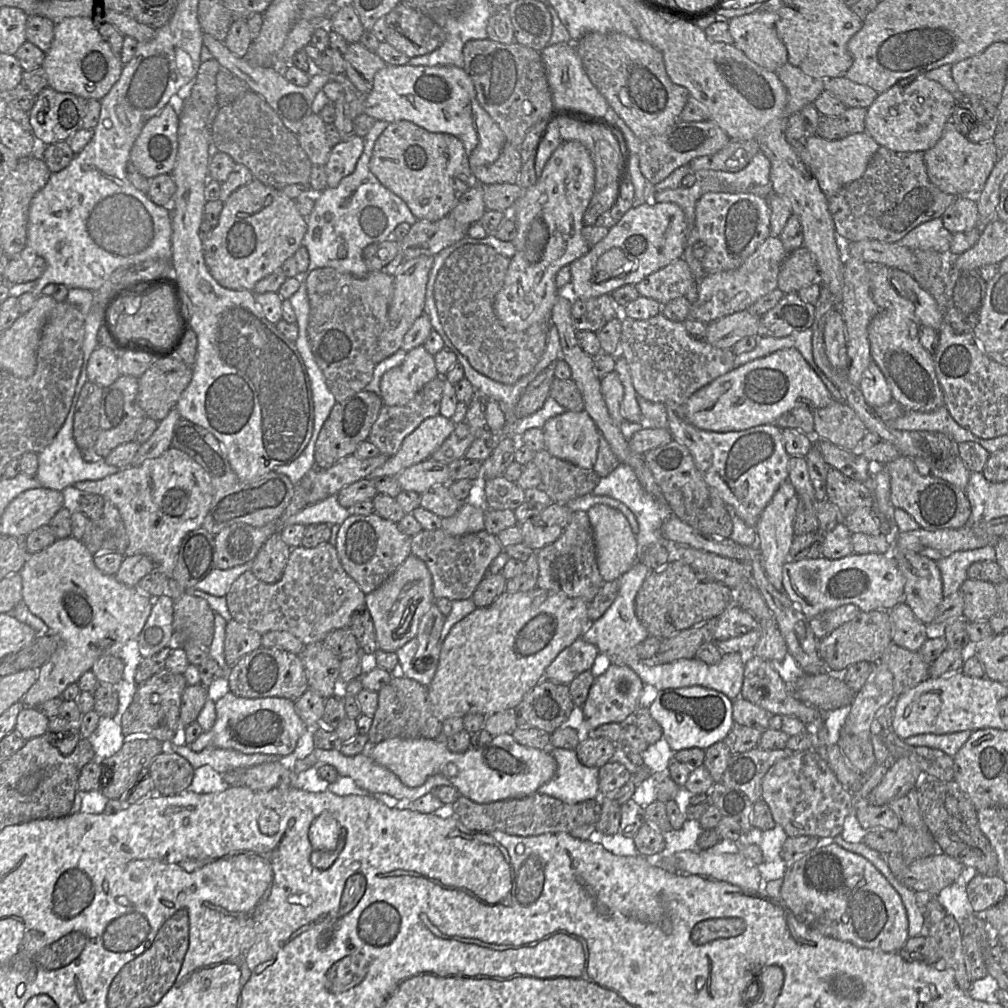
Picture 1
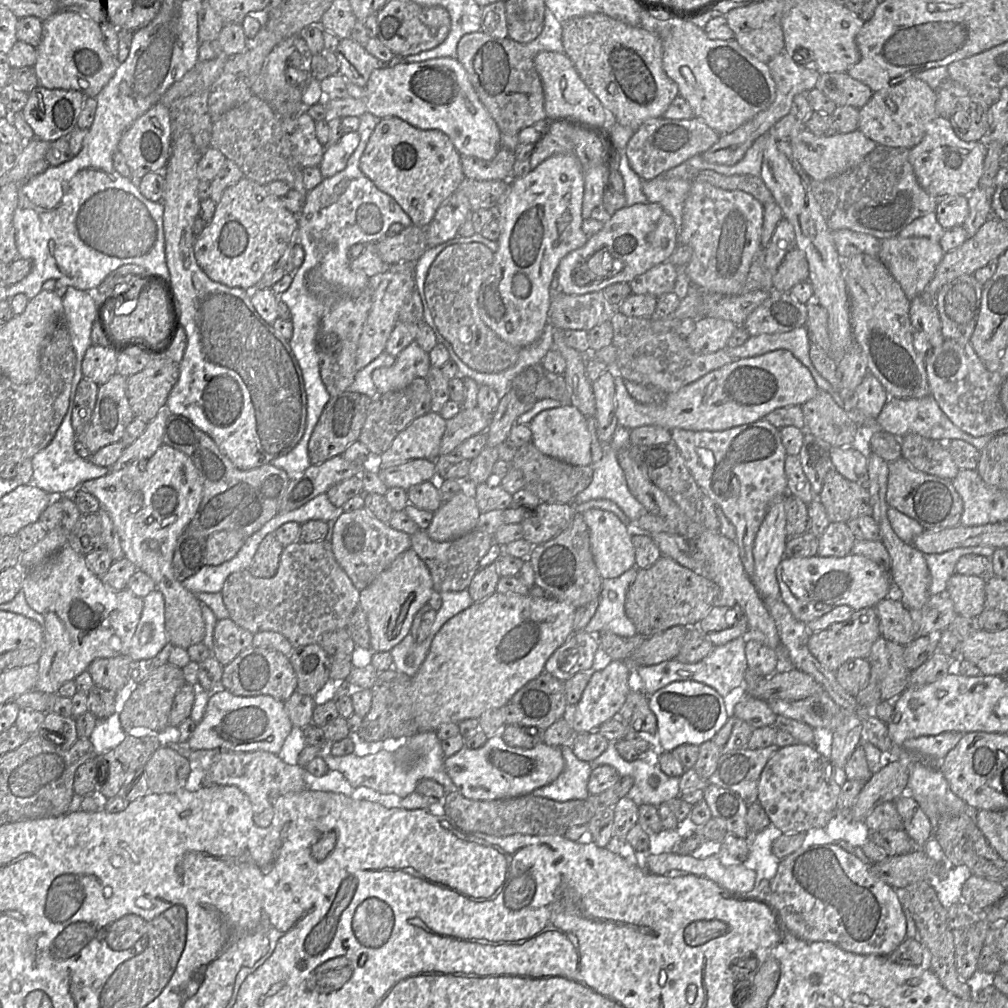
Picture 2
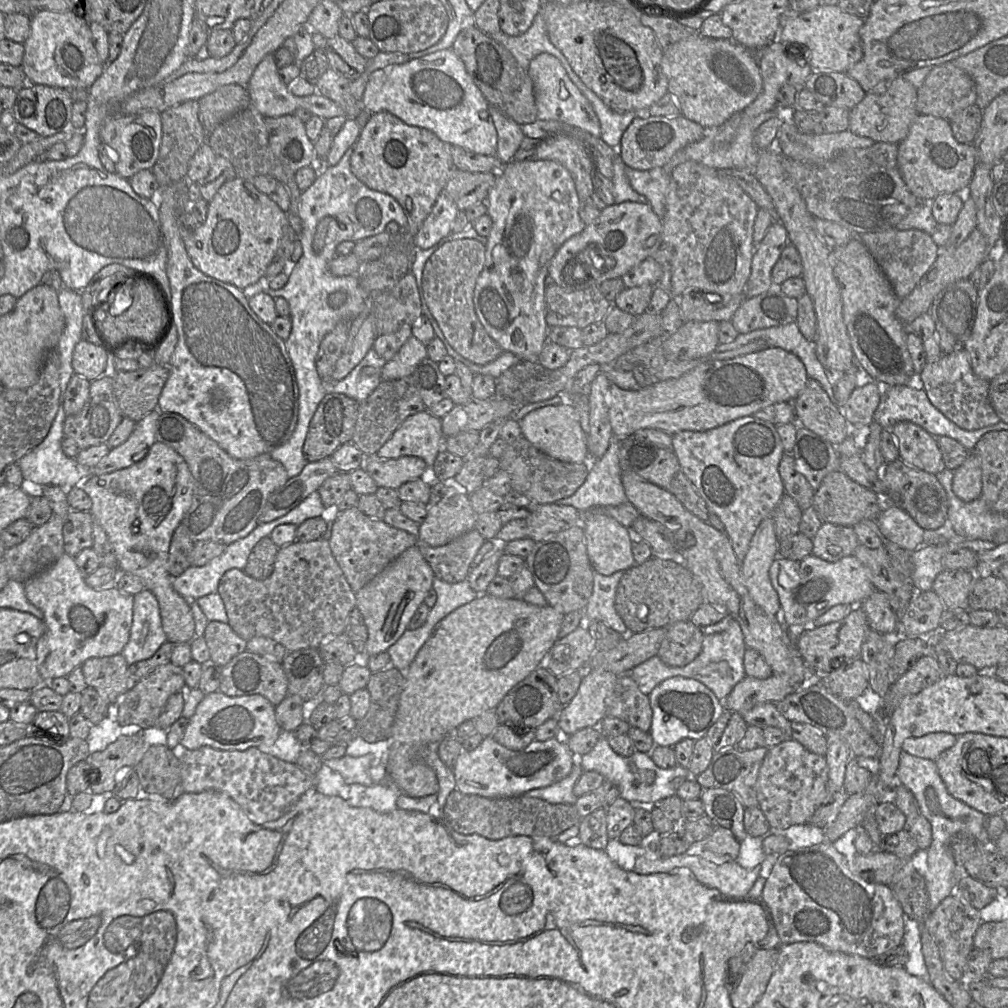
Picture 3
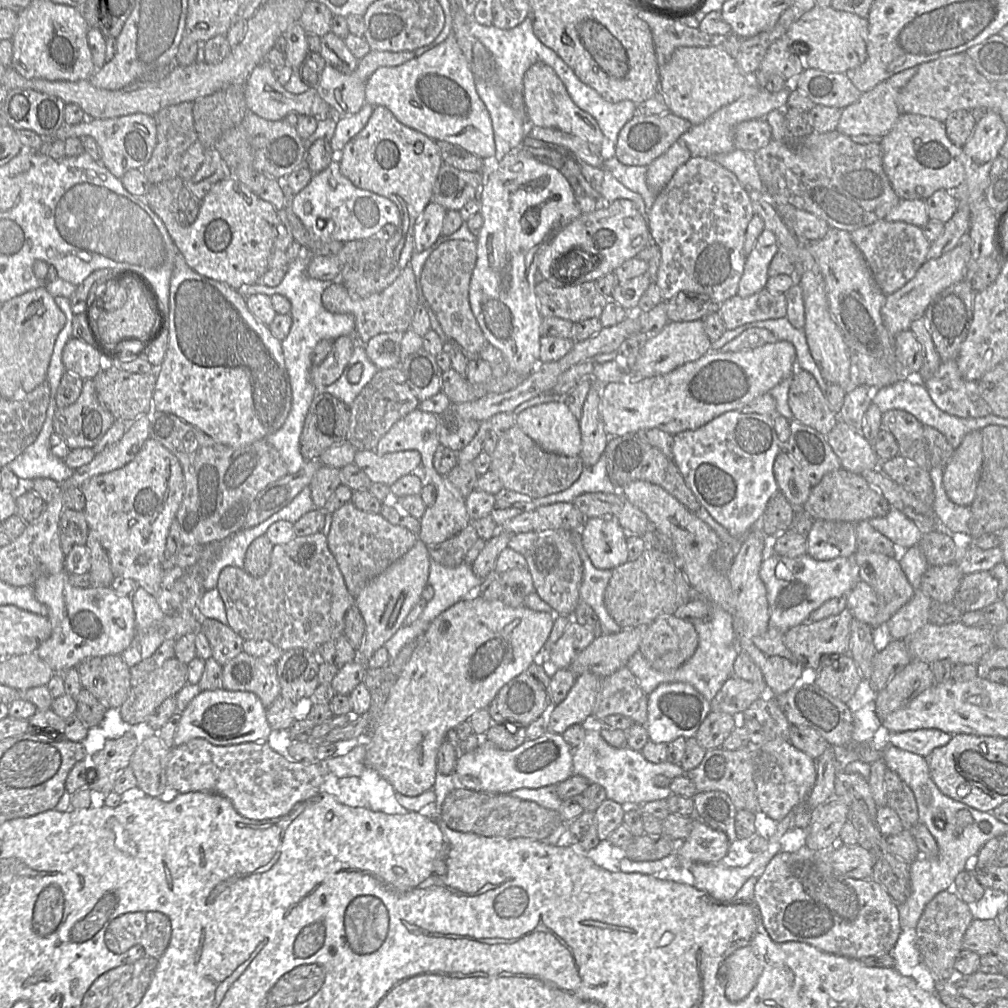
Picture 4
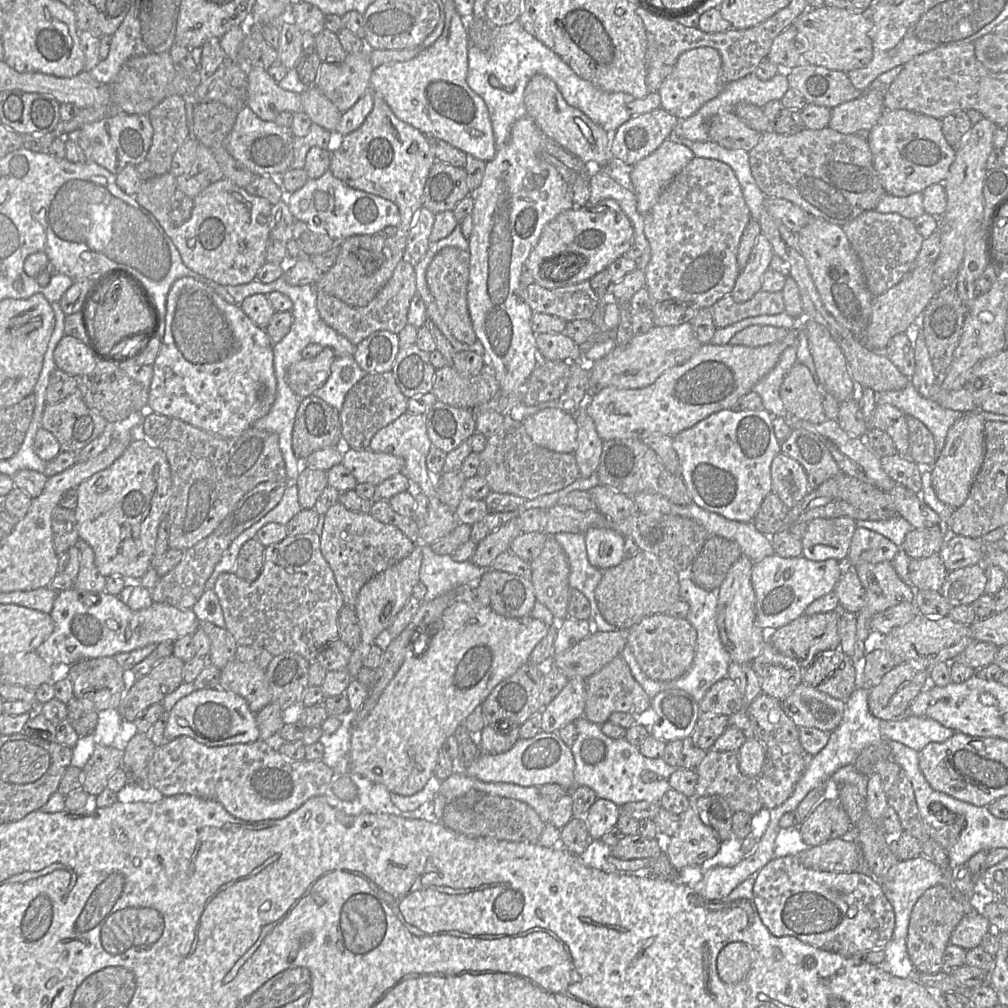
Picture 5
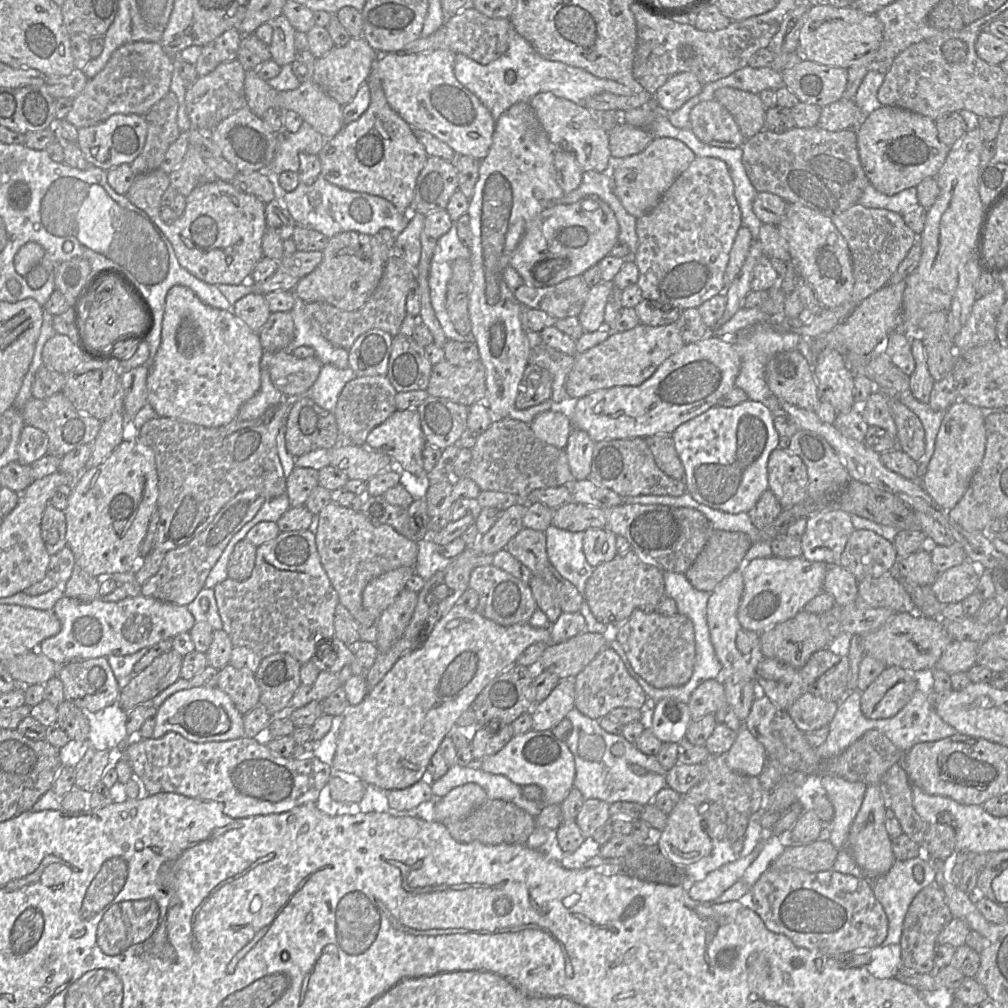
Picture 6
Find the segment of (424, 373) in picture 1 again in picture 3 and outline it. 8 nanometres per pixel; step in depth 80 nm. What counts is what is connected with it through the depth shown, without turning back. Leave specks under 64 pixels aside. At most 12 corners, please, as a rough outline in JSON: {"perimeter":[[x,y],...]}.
{"perimeter":[[412,335],[378,371],[382,381],[408,377],[425,357]]}

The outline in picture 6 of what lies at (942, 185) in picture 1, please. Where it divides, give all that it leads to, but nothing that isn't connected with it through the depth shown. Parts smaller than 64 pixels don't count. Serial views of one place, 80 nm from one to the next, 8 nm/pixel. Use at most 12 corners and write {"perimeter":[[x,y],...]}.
{"perimeter":[[895,106],[856,134],[888,196],[935,177],[950,151],[934,120]]}

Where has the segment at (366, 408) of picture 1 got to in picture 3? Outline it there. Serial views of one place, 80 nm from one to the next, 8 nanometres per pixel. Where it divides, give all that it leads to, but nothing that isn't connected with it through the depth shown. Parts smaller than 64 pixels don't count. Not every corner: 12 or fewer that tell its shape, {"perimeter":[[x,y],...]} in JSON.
{"perimeter":[[324,396],[303,444],[308,462],[351,442],[359,403]]}

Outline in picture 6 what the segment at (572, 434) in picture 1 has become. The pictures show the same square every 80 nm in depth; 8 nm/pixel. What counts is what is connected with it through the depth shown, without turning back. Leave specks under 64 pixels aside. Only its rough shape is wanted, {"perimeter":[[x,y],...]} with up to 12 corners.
{"perimeter":[[569,409],[545,411],[529,425],[560,449],[574,428]]}

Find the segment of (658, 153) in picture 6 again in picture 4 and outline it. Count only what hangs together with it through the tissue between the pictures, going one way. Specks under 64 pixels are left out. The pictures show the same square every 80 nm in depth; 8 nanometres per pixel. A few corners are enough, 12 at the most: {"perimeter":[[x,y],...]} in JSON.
{"perimeter":[[675,142],[647,166],[646,182],[656,195],[691,158]]}

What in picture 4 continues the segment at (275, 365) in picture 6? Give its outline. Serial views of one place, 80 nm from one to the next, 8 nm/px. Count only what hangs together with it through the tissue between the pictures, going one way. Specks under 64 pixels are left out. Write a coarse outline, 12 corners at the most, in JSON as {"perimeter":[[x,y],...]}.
{"perimeter":[[355,335],[334,340],[325,360],[311,368],[317,390],[341,377],[356,344]]}

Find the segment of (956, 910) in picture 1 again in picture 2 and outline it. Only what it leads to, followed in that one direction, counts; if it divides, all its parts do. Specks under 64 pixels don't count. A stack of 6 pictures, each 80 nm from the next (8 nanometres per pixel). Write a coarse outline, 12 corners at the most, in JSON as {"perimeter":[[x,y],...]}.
{"perimeter":[[948,866],[930,884],[947,909],[962,900],[972,875],[967,866]]}

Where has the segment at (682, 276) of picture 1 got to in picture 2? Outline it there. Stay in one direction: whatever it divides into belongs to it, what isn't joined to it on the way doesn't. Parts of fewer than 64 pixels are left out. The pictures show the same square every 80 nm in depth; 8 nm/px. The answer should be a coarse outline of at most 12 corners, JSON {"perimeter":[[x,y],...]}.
{"perimeter":[[664,262],[637,276],[633,294],[659,297],[674,291],[678,268]]}

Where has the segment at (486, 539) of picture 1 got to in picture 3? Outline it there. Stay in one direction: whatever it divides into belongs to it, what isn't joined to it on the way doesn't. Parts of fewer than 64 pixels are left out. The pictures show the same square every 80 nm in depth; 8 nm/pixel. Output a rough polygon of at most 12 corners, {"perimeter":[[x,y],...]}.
{"perimeter":[[472,529],[443,546],[417,546],[435,577],[468,578],[485,541]]}

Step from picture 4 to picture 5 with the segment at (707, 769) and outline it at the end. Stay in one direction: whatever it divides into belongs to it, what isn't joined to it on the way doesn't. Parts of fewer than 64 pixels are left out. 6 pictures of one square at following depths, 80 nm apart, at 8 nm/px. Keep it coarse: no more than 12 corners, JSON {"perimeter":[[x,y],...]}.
{"perimeter":[[710,749],[695,769],[695,798],[719,795],[752,816],[763,804],[738,751]]}

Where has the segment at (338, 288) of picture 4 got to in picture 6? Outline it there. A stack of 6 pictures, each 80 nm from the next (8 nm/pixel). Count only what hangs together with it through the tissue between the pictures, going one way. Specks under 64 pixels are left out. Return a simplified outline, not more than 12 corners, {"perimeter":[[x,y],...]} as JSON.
{"perimeter":[[391,255],[361,308],[306,303],[313,328],[349,350],[374,328],[399,334],[414,269]]}

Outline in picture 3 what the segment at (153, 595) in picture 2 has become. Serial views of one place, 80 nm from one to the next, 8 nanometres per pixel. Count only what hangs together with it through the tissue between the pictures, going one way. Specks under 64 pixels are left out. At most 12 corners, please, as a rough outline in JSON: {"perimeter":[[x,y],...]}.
{"perimeter":[[133,596],[130,665],[151,658],[166,641],[158,601]]}

